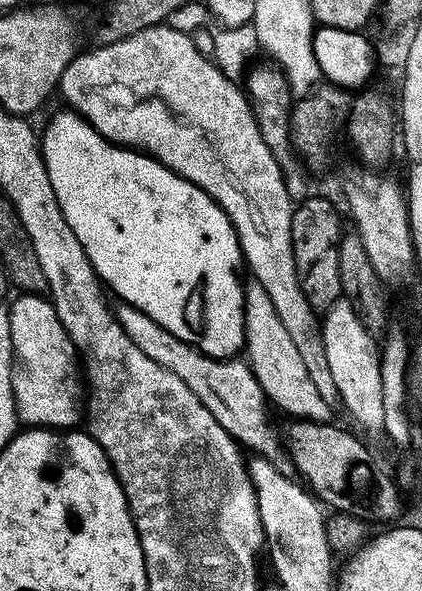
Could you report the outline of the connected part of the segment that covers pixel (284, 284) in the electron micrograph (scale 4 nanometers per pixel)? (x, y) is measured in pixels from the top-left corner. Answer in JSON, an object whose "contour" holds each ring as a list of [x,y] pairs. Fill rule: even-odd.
{"contour":[[[167,23],[141,29],[132,36],[119,41],[98,45],[88,52],[77,53],[66,65],[61,74],[58,94],[75,113],[86,119],[102,138],[117,145],[143,148],[151,157],[176,172],[182,179],[196,184],[228,216],[242,250],[243,261],[249,266],[251,277],[268,293],[274,310],[289,333],[311,378],[324,402],[331,408],[341,405],[339,392],[329,371],[328,356],[325,355],[321,323],[304,294],[300,275],[295,264],[294,249],[291,242],[291,216],[294,202],[287,192],[286,181],[278,161],[271,149],[264,143],[256,124],[254,111],[241,87],[231,78],[224,76],[213,61],[200,52],[187,31]],[[156,98],[162,102],[176,118],[176,124],[152,124],[146,136],[134,136],[130,127],[134,122],[134,110],[142,100]]]}

